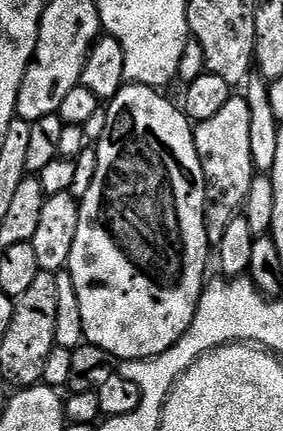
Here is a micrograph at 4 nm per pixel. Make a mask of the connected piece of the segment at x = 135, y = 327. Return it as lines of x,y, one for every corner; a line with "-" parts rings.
125,83
124,87
118,90
118,94
107,101
106,111
103,113
103,116
105,115
104,133
101,134
100,141
95,141
94,144
98,170
94,170
94,182
90,182
90,190
86,190
86,194
79,201
78,230
74,234
74,246
70,250
66,269
72,275
74,290
78,294
78,306
82,306
85,341
106,350
106,354
110,354
118,362
149,360
170,350
170,346
174,346
194,322
194,310
198,306
206,283
204,271
208,268
210,245
206,234
204,207
208,205
208,187
206,178
202,174
202,162
198,162
194,124
184,115
183,107
176,105
175,108
164,95
163,91
155,88

